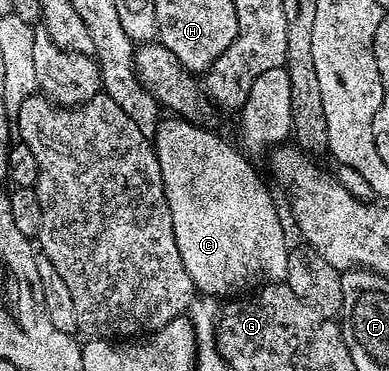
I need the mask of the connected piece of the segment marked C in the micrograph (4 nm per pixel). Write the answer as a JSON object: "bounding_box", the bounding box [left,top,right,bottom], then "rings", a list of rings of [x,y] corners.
{"bounding_box":[151,118,290,298],"rings":[[[184,118],[169,119],[173,120],[162,119],[158,123],[151,143],[163,174],[167,206],[171,206],[171,226],[179,246],[179,258],[183,258],[183,266],[191,274],[194,289],[206,296],[237,298],[258,286],[284,281],[290,245],[285,244],[285,228],[277,204],[260,174],[253,169],[250,157],[244,151],[236,152],[223,137],[200,128],[200,123]]]}

